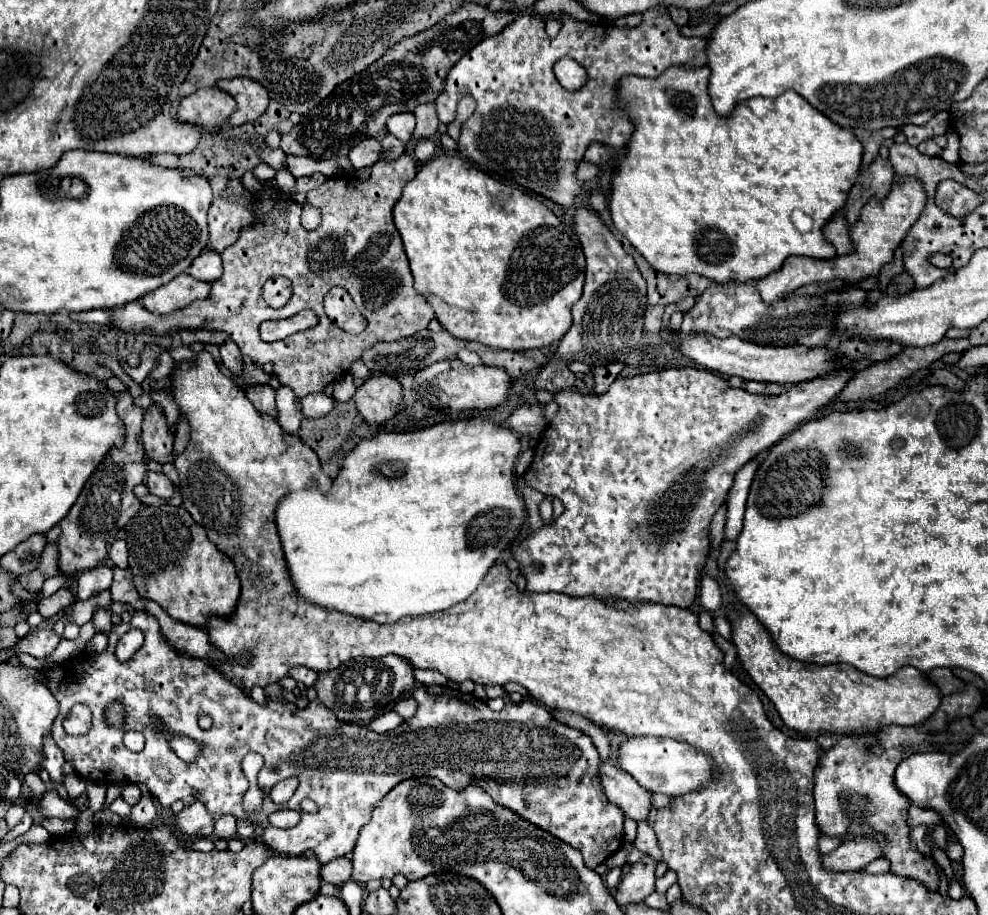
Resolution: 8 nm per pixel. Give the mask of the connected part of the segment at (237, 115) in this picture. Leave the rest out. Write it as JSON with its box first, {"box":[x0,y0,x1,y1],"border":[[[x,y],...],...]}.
{"box":[217,78,269,126],"border":[[[251,78],[219,80],[217,86],[229,92],[237,102],[237,110],[229,116],[231,126],[253,122],[267,110],[267,104],[269,104],[267,90],[259,82],[253,82]]]}

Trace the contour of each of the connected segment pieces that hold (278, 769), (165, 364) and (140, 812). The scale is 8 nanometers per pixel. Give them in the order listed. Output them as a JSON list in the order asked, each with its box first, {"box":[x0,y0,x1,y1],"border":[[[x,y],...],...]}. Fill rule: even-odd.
[{"box":[35,612,623,868],"border":[[[133,612],[133,616],[131,616],[131,620],[129,622],[121,622],[121,624],[113,624],[113,630],[111,630],[111,634],[107,636],[109,638],[109,644],[107,644],[107,648],[103,650],[103,652],[99,652],[99,654],[87,654],[87,652],[79,652],[77,654],[77,658],[73,656],[71,660],[67,660],[67,662],[63,662],[63,664],[57,664],[55,668],[49,668],[49,670],[37,670],[35,672],[35,680],[39,680],[41,684],[45,684],[51,692],[53,692],[53,696],[59,700],[59,704],[61,704],[61,708],[59,708],[59,716],[57,716],[57,720],[55,720],[55,724],[53,724],[53,740],[57,742],[57,746],[63,750],[63,754],[65,754],[65,758],[71,762],[73,760],[73,768],[75,768],[75,772],[81,776],[81,778],[85,778],[85,780],[91,780],[91,782],[101,782],[101,784],[105,784],[105,786],[109,786],[109,784],[125,784],[125,782],[135,782],[135,784],[145,784],[147,788],[149,788],[149,792],[157,798],[157,802],[163,806],[163,808],[169,808],[175,800],[181,800],[183,804],[193,804],[195,802],[195,794],[197,794],[197,798],[209,808],[209,812],[211,812],[211,816],[217,820],[217,818],[221,818],[221,816],[225,816],[225,814],[233,814],[233,816],[237,816],[239,820],[241,818],[247,818],[245,816],[245,810],[243,810],[243,794],[247,792],[247,788],[249,788],[249,780],[243,776],[243,770],[241,770],[241,760],[243,760],[243,756],[247,754],[247,752],[257,752],[257,754],[261,754],[263,758],[265,758],[265,764],[263,764],[263,768],[261,768],[261,772],[259,772],[259,776],[257,776],[257,784],[259,784],[259,790],[263,792],[263,806],[261,806],[261,810],[259,810],[259,814],[253,814],[253,820],[259,820],[261,824],[263,824],[263,828],[265,828],[265,832],[263,832],[263,840],[265,840],[265,844],[273,850],[273,852],[279,852],[279,854],[289,854],[289,856],[301,856],[307,848],[309,850],[313,850],[315,852],[315,856],[319,858],[319,862],[321,864],[327,864],[327,862],[331,862],[331,860],[335,860],[335,858],[341,858],[341,856],[347,856],[351,850],[353,850],[353,846],[355,846],[355,840],[357,840],[357,836],[359,836],[359,830],[369,822],[369,818],[371,818],[371,812],[373,812],[373,808],[377,806],[377,802],[391,790],[391,788],[395,788],[401,780],[407,780],[407,778],[411,778],[411,776],[435,776],[435,778],[439,778],[445,786],[449,786],[449,788],[453,788],[453,790],[463,790],[465,786],[469,786],[469,784],[477,784],[477,786],[481,786],[499,806],[505,806],[505,808],[509,808],[509,810],[513,810],[517,816],[521,816],[523,820],[527,820],[527,822],[531,822],[533,826],[537,826],[537,828],[541,828],[541,830],[547,830],[549,834],[553,834],[555,838],[559,838],[559,840],[563,840],[565,844],[569,844],[569,846],[573,846],[573,848],[577,848],[581,854],[583,854],[583,858],[585,858],[585,864],[589,866],[589,868],[595,868],[597,864],[601,864],[601,862],[605,862],[611,854],[615,854],[619,848],[621,848],[621,844],[623,844],[623,810],[619,808],[619,806],[613,806],[607,798],[605,798],[605,792],[603,792],[603,786],[601,786],[601,780],[599,780],[599,764],[601,764],[601,760],[599,760],[599,752],[597,752],[597,748],[595,748],[595,744],[591,742],[591,738],[587,736],[587,734],[583,734],[581,730],[575,730],[575,728],[571,728],[571,726],[565,726],[565,724],[561,724],[561,722],[557,722],[549,712],[547,712],[547,708],[545,706],[541,706],[541,704],[537,704],[537,702],[533,702],[533,700],[523,700],[523,702],[519,702],[519,704],[513,704],[513,702],[507,702],[505,704],[505,708],[501,710],[501,712],[493,712],[483,700],[479,700],[479,698],[475,698],[473,694],[463,694],[463,692],[459,692],[459,690],[453,690],[451,686],[421,686],[421,688],[417,688],[415,692],[413,692],[413,696],[415,696],[415,700],[419,702],[419,710],[417,710],[417,714],[413,716],[413,718],[409,718],[409,720],[405,720],[399,728],[395,728],[395,730],[391,730],[391,732],[385,732],[385,734],[377,734],[377,732],[373,732],[373,730],[369,730],[367,726],[359,726],[359,724],[345,724],[345,722],[341,722],[341,720],[337,720],[333,714],[331,714],[331,710],[325,710],[325,706],[321,706],[321,700],[317,698],[317,700],[311,700],[309,702],[309,706],[307,708],[303,708],[303,710],[299,710],[297,706],[293,706],[293,702],[287,702],[287,700],[267,700],[265,704],[257,704],[249,694],[245,694],[241,688],[237,688],[237,686],[233,686],[233,682],[229,682],[213,664],[209,664],[209,662],[205,662],[205,660],[201,660],[201,658],[189,658],[187,654],[177,654],[177,650],[173,650],[173,646],[169,646],[169,642],[165,642],[165,638],[161,638],[161,626],[159,626],[159,622],[157,622],[157,618],[153,618],[151,614],[145,614],[145,612]],[[131,626],[133,628],[137,628],[137,630],[141,630],[143,634],[145,634],[145,640],[143,640],[143,646],[131,656],[131,660],[127,660],[127,662],[119,662],[117,660],[117,656],[115,656],[115,644],[117,644],[117,640],[127,632],[127,630],[131,630]],[[113,702],[119,702],[121,706],[123,706],[123,710],[125,710],[125,722],[123,722],[123,726],[109,726],[107,724],[107,720],[105,720],[105,710],[107,710],[107,706],[109,704],[113,704]],[[73,704],[85,704],[89,710],[91,710],[91,714],[93,714],[93,728],[89,730],[89,734],[85,734],[85,736],[71,736],[71,734],[67,734],[65,730],[63,730],[63,720],[65,720],[65,716],[69,714],[69,710],[71,710],[71,706]],[[201,714],[209,714],[211,718],[213,718],[213,726],[209,728],[209,730],[201,730],[199,728],[199,724],[197,724],[197,720],[199,720],[199,716]],[[153,720],[159,720],[161,722],[161,728],[165,728],[167,732],[171,732],[171,734],[183,734],[183,736],[189,736],[189,738],[193,738],[193,740],[197,740],[197,742],[201,742],[203,744],[203,752],[201,752],[201,756],[197,756],[197,760],[195,762],[183,762],[183,760],[179,760],[179,756],[173,752],[173,748],[169,746],[169,736],[163,736],[157,728],[155,728],[155,724],[153,724]],[[127,730],[139,730],[139,732],[143,732],[143,736],[145,736],[145,748],[141,750],[141,752],[131,752],[131,750],[127,750],[125,748],[125,744],[123,744],[123,734],[127,732]],[[291,776],[297,776],[299,778],[299,786],[297,786],[297,790],[295,790],[295,800],[291,798],[287,804],[275,804],[271,798],[269,798],[269,790],[279,782],[279,780],[283,780],[283,778],[291,778]],[[303,798],[311,798],[315,804],[317,804],[317,814],[313,814],[313,816],[303,816],[303,812],[301,812],[301,808],[299,808],[299,802],[303,800]],[[283,808],[289,808],[289,810],[297,810],[297,812],[301,812],[301,820],[299,820],[299,824],[297,826],[293,826],[293,828],[275,828],[271,822],[269,822],[269,814],[273,814],[275,810],[283,810]]]},{"box":[149,351,175,380],"border":[[[164,351],[160,355],[159,365],[154,368],[149,374],[150,380],[160,380],[169,377],[172,368],[175,366],[175,361],[168,351]]]},{"box":[131,794,157,826],"border":[[[145,794],[131,809],[131,823],[135,826],[146,826],[157,816],[157,806],[151,798],[151,794]]]}]

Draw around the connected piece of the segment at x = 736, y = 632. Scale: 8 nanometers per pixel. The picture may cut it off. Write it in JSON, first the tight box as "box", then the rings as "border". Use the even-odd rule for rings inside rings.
{"box":[733,610,941,734],"border":[[[747,610],[745,614],[735,614],[733,616],[733,644],[737,646],[739,660],[743,662],[745,670],[749,676],[755,680],[755,684],[769,696],[769,700],[775,704],[777,712],[781,714],[783,722],[787,728],[797,730],[797,732],[831,732],[831,734],[871,734],[877,732],[885,726],[897,724],[897,726],[917,726],[933,716],[937,706],[941,704],[941,692],[933,682],[927,680],[923,672],[919,672],[913,666],[901,668],[895,676],[889,678],[873,678],[851,664],[831,664],[831,666],[819,666],[819,664],[807,664],[807,662],[797,662],[783,652],[771,642],[769,632],[763,628],[763,624]]]}

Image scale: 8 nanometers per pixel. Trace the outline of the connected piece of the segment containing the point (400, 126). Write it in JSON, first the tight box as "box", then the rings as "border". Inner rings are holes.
{"box":[387,112,415,142],"border":[[[409,112],[409,114],[393,114],[393,118],[389,118],[389,122],[387,122],[387,128],[389,128],[389,132],[395,138],[399,138],[403,142],[409,142],[411,134],[415,130],[415,116],[413,116],[413,112]]]}

